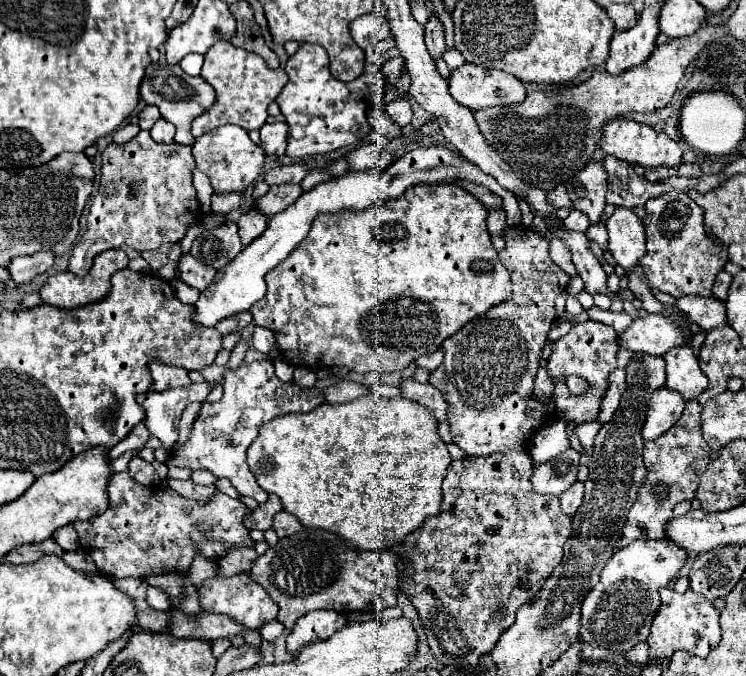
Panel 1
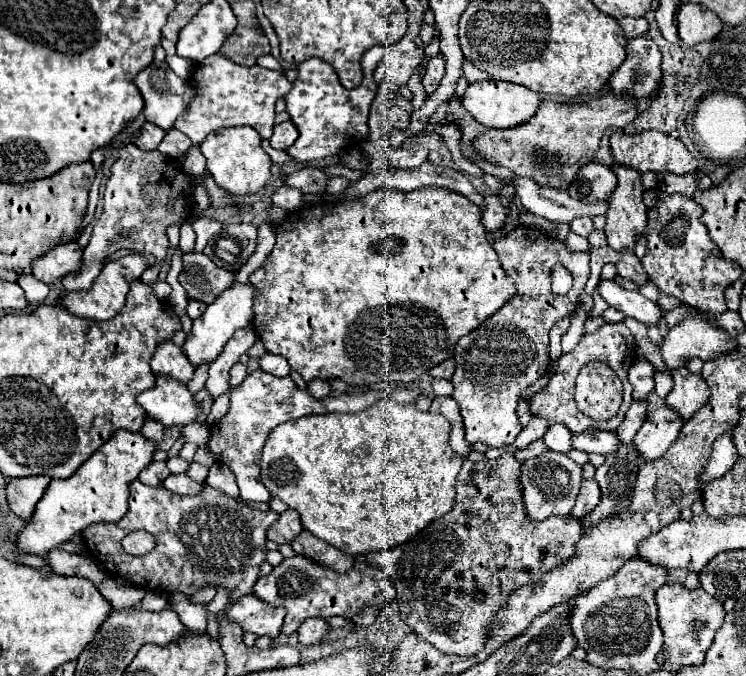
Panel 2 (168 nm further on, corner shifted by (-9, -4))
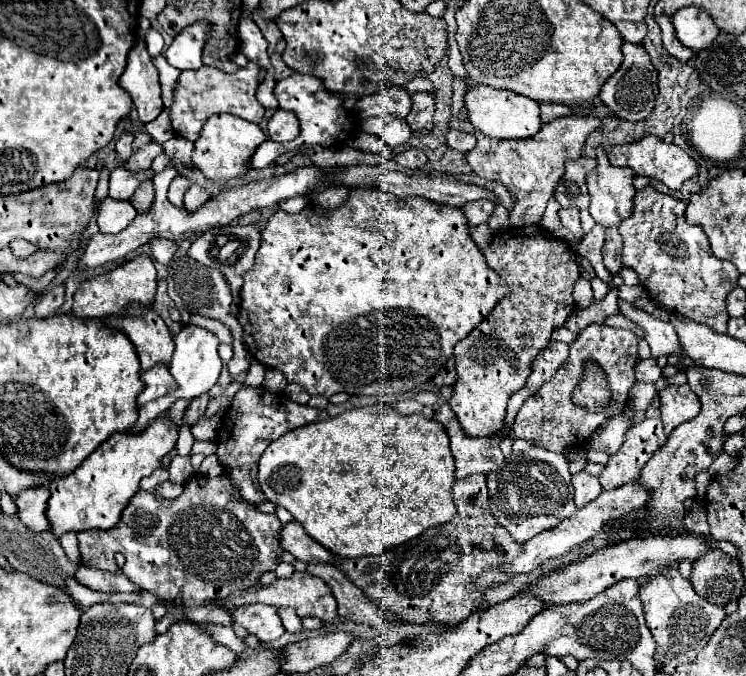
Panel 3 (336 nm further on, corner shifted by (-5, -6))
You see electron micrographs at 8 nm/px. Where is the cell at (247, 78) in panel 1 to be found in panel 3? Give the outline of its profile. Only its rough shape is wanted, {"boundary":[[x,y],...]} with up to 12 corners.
{"boundary":[[256,63],[180,73],[174,133],[196,141],[214,113],[260,123]]}

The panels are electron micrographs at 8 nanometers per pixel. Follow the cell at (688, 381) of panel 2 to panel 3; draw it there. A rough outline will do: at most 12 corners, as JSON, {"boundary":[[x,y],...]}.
{"boundary":[[688,385],[658,393],[666,435],[700,413]]}

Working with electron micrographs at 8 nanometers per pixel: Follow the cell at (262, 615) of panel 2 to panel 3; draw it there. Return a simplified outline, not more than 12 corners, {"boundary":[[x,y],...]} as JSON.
{"boundary":[[270,605],[238,607],[234,621],[260,643],[284,633]]}

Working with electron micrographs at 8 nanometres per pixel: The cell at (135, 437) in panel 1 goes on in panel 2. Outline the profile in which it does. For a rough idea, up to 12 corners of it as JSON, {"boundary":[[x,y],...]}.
{"boundary":[[146,419],[140,431],[154,443],[160,443],[164,425]]}

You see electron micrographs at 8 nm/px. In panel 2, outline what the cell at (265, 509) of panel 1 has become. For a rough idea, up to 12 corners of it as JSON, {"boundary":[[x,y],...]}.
{"boundary":[[296,509],[280,513],[266,537],[278,545],[290,543],[302,531]]}

